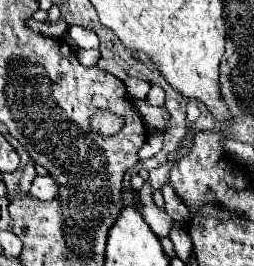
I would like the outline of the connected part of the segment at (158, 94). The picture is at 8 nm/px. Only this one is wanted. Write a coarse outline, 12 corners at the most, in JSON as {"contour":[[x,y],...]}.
{"contour":[[153,83],[145,101],[161,107],[165,103],[165,91]]}

